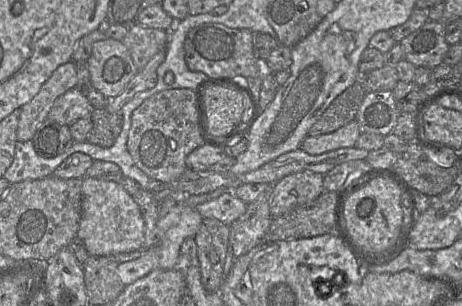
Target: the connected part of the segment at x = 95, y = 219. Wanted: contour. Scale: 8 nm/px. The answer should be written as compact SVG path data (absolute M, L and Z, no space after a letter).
M84 177L77 237L84 243L89 256L113 256L143 249L145 222L140 207L121 184Z

